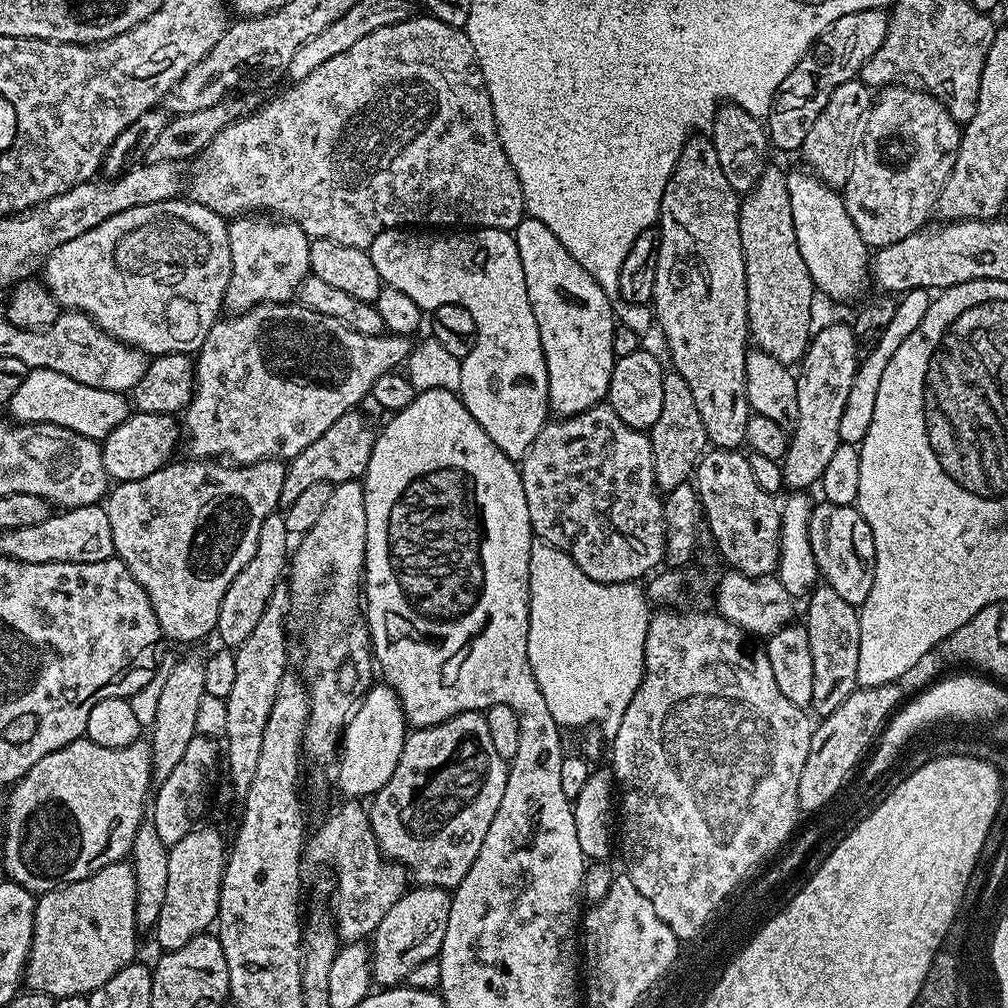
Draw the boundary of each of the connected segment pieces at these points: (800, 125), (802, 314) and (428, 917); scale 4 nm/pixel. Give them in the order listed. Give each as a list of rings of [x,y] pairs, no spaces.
[[[871,8],[838,18],[820,35],[819,40],[808,49],[808,52],[786,74],[776,99],[772,102],[772,111],[766,117],[766,131],[771,143],[784,152],[797,151],[803,145],[814,118],[830,102],[830,94],[842,86],[842,82],[857,79],[860,68],[882,46],[886,38],[889,13],[882,8]]]
[[[765,167],[740,201],[740,237],[746,266],[748,330],[755,345],[789,366],[799,365],[812,328],[814,285],[798,250],[785,169]]]
[[[431,886],[431,888],[409,887],[404,896],[398,898],[386,916],[374,931],[376,941],[370,944],[371,949],[371,979],[380,986],[396,986],[403,978],[411,977],[413,969],[426,960],[435,960],[439,957],[440,947],[446,938],[446,922],[450,918],[451,895],[445,889]]]

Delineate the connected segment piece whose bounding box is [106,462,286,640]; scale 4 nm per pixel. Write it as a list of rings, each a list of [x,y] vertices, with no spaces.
[[[176,462],[137,480],[125,480],[111,489],[106,500],[112,541],[117,549],[133,552],[142,563],[135,565],[134,575],[143,585],[156,609],[161,633],[172,640],[198,640],[211,633],[218,622],[222,598],[234,578],[254,558],[258,546],[258,530],[269,514],[280,504],[280,484],[285,465],[272,462],[265,470],[264,488],[256,488],[249,496],[216,496],[216,476],[204,464],[183,468]]]

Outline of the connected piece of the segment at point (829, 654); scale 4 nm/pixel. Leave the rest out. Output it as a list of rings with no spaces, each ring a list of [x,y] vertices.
[[[817,586],[807,597],[808,621],[806,627],[809,634],[810,652],[813,666],[813,698],[811,711],[817,717],[829,716],[858,685],[858,650],[860,649],[860,614],[857,605],[846,602],[846,598],[834,594],[827,586]]]

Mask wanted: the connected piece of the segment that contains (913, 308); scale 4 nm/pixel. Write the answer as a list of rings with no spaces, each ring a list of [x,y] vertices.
[[[925,287],[910,289],[899,297],[894,310],[894,318],[890,318],[890,326],[882,329],[876,338],[876,343],[867,349],[868,357],[865,360],[863,357],[856,365],[854,382],[850,386],[850,398],[846,398],[846,410],[842,410],[841,437],[862,438],[866,434],[866,430],[870,430],[870,422],[874,418],[874,402],[878,399],[878,385],[882,383],[882,374],[886,370],[890,358],[894,358],[894,350],[898,350],[898,346],[902,346],[902,342],[906,338],[910,338],[910,334],[914,334],[914,330],[918,330],[929,303],[930,292]]]

